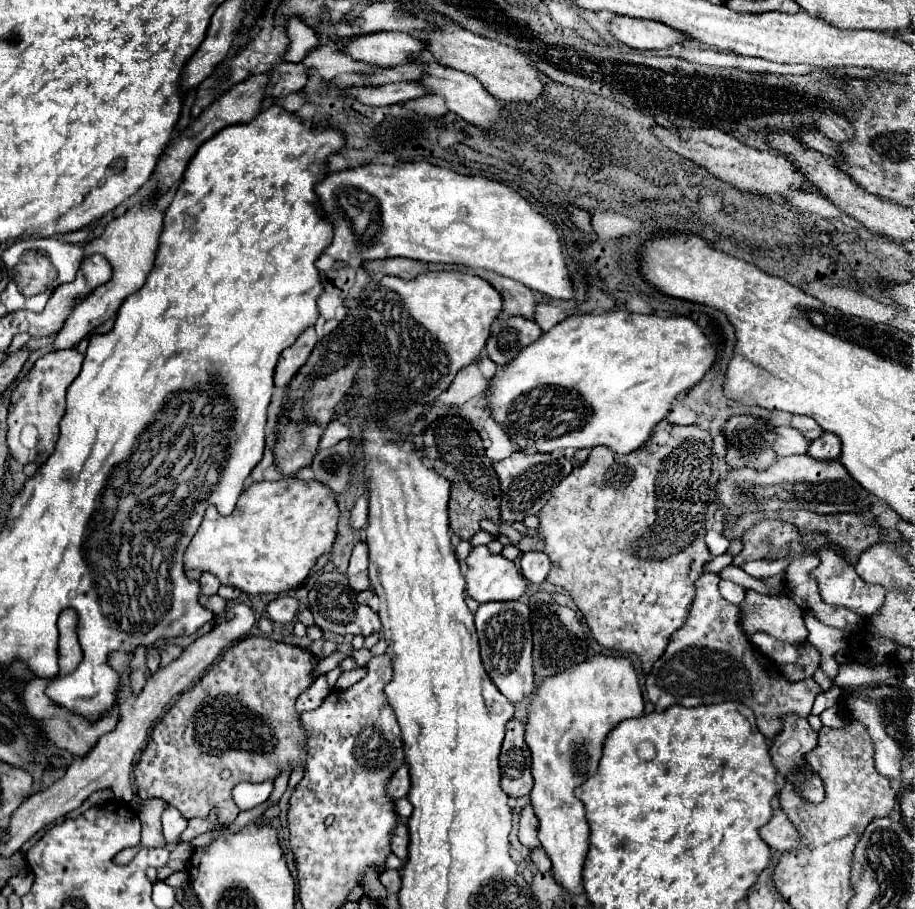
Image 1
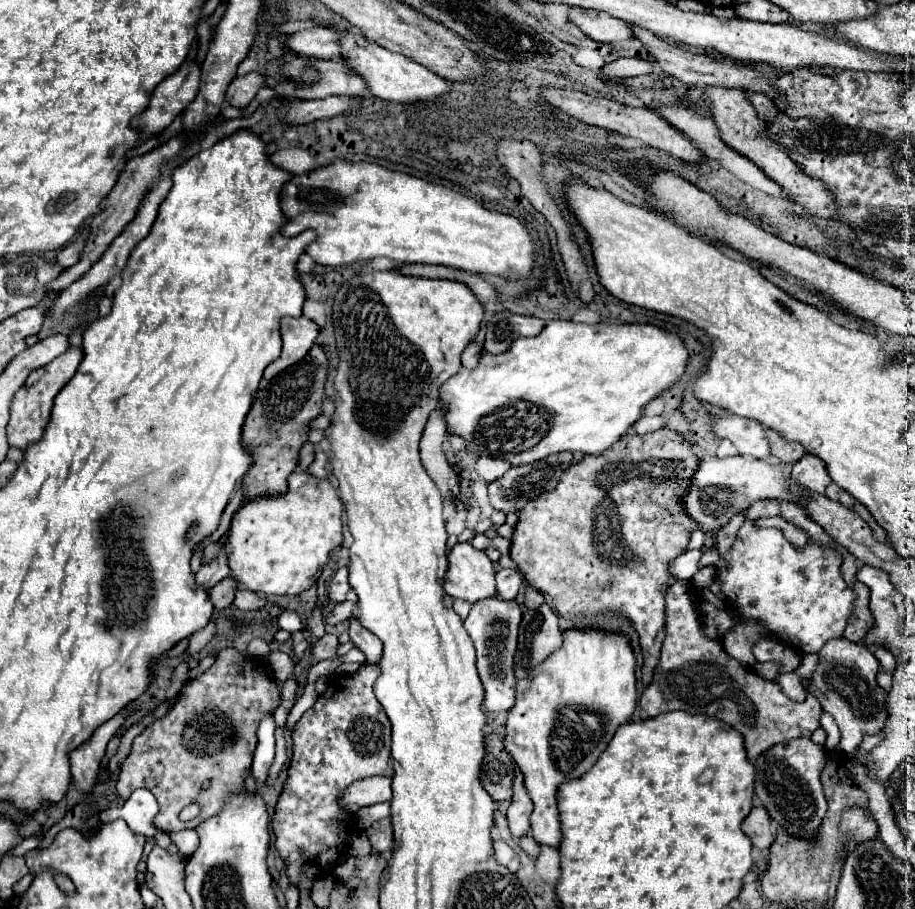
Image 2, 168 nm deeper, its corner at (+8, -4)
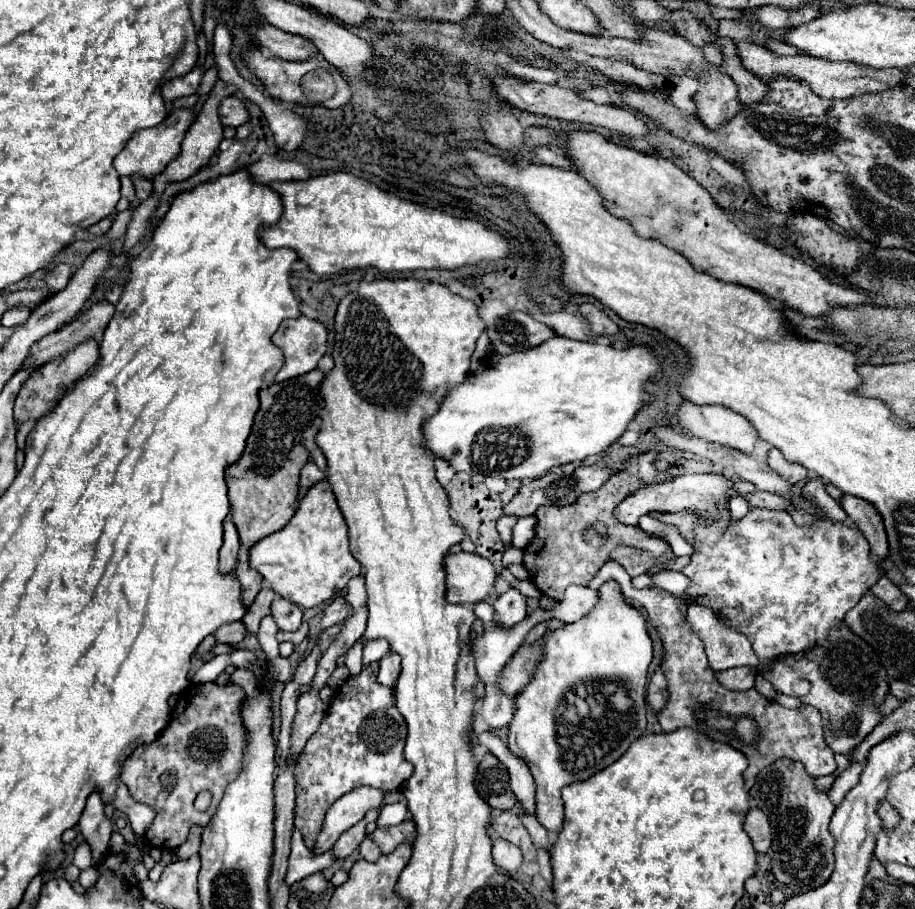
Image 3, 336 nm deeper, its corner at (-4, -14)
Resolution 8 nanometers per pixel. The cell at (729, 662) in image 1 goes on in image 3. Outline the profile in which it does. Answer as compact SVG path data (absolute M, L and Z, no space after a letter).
M606 562L588 586L600 588L608 580L616 580L622 588L622 594L628 600L644 606L644 610L648 612L650 624L656 628L656 632L662 638L664 654L662 654L660 668L668 680L668 692L670 692L670 700L666 708L658 712L658 722L664 732L672 732L676 728L688 726L706 734L716 742L730 744L732 748L736 748L748 758L748 770L744 772L744 780L756 778L756 774L762 768L776 762L778 758L800 760L806 772L814 778L834 774L838 766L834 760L834 752L824 742L822 718L820 718L820 712L816 712L816 708L800 706L796 710L788 710L778 702L764 698L754 688L750 688L748 692L726 690L724 686L718 684L714 670L708 666L704 644L694 632L690 632L684 618L682 602L676 596L664 592L662 588L648 588L648 590L634 588L626 570L616 562Z

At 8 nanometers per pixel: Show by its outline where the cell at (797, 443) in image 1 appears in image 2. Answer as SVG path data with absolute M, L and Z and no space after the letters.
M718 414L712 430L716 436L730 440L742 456L760 460L770 456L766 430L756 420L742 418L736 414Z

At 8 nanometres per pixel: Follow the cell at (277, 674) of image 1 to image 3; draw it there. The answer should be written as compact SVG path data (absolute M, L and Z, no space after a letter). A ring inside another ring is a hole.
M216 682L190 684L178 696L172 718L156 742L138 746L124 762L122 782L128 786L132 798L156 810L156 818L144 834L150 846L176 850L186 842L192 824L206 826L214 816L226 786L236 780L242 768L246 730L242 726L240 708L244 700L244 690L232 682L226 686ZM202 790L212 792L212 802L206 812L198 812L194 808L194 800Z

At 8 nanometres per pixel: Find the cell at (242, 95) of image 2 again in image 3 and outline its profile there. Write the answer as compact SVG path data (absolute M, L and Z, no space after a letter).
M228 96L228 98L224 98L224 100L220 102L218 116L220 116L220 122L222 122L224 126L234 126L234 128L238 128L238 126L242 126L242 124L248 122L248 112L246 112L242 100L236 98L236 96Z

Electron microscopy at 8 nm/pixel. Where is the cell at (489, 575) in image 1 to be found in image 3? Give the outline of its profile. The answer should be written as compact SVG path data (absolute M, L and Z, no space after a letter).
M448 554L444 558L444 572L446 600L450 604L476 604L494 590L496 572L480 554Z

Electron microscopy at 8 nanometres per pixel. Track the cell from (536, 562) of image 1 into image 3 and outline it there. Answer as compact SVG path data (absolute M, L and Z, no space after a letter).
M510 588L494 602L494 612L496 624L512 628L526 616L526 598L516 588Z

